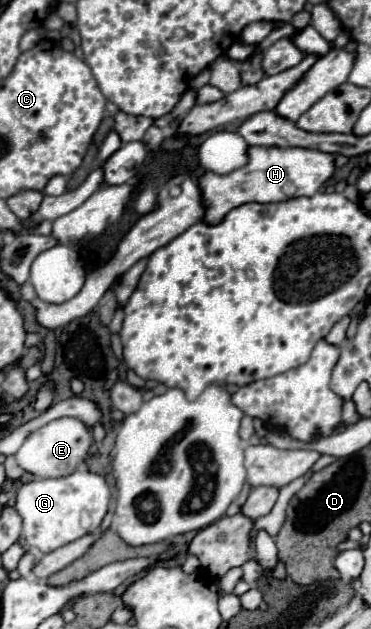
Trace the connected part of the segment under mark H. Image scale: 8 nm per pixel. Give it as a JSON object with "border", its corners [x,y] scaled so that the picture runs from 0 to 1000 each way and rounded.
{"border":[[[674,234],[674,256],[663,266],[625,272],[615,278],[577,278],[571,272],[550,275],[539,281],[539,300],[544,300],[544,323],[555,329],[555,351],[588,355],[620,329],[642,329],[642,323],[744,323],[782,313],[836,313],[846,310],[879,285],[900,275],[900,250],[879,246],[868,240],[836,240],[814,234]]]}

